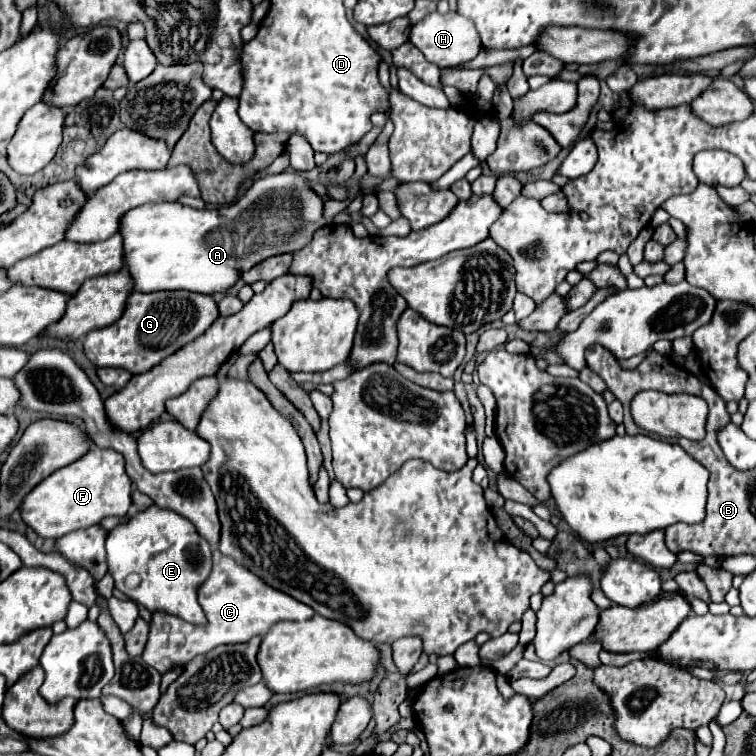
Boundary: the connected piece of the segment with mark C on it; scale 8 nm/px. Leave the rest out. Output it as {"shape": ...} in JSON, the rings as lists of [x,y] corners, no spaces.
{"shape":[[[213,550],[213,570],[209,578],[199,586],[197,596],[207,616],[205,626],[187,624],[181,622],[181,618],[163,612],[151,614],[149,640],[141,658],[159,674],[165,674],[175,666],[185,666],[195,656],[205,654],[219,644],[247,642],[257,634],[265,636],[269,628],[279,620],[309,620],[315,614],[303,602],[297,602],[295,598],[267,586],[261,578],[255,578],[255,574],[247,572],[247,568],[239,566],[233,558],[219,554],[219,550]]]}

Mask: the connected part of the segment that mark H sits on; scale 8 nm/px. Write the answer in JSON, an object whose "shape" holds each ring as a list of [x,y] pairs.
{"shape":[[[431,12],[427,14],[423,20],[419,20],[413,28],[411,28],[411,36],[409,40],[425,54],[425,58],[433,64],[437,64],[439,68],[447,68],[447,66],[459,66],[459,64],[467,64],[471,62],[479,50],[481,50],[481,38],[479,32],[475,30],[475,24],[467,18],[463,18],[457,12],[447,12],[447,14],[439,14],[439,12]]]}

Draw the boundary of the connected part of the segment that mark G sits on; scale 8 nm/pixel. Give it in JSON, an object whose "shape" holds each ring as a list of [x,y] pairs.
{"shape":[[[175,290],[175,292],[133,292],[123,316],[85,336],[85,356],[95,366],[123,368],[131,374],[151,370],[155,364],[175,354],[179,348],[201,336],[219,316],[213,296]]]}

